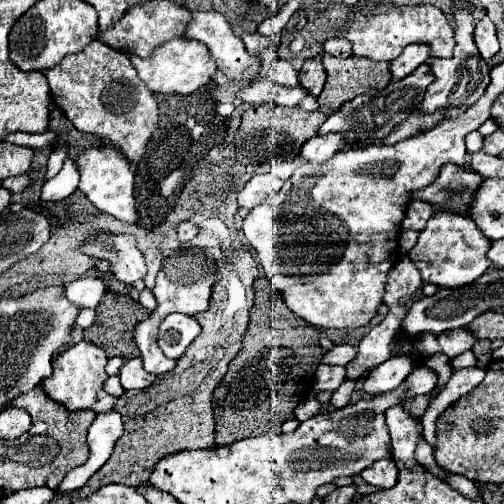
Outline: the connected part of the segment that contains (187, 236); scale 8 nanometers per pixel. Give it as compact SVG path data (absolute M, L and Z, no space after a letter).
M183 222L177 226L177 236L179 236L179 242L189 242L191 238L197 236L197 226L193 222Z

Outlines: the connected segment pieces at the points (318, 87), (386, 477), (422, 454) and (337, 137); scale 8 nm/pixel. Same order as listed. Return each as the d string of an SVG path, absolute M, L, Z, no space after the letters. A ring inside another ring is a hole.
M305 60L301 72L299 72L299 82L305 90L309 90L311 96L319 96L323 86L325 86L325 68L321 60Z
M391 458L373 462L369 468L361 472L361 478L377 488L393 488L397 482L397 466Z
M419 442L417 452L415 452L415 458L417 458L431 474L435 474L435 476L439 476L439 478L447 478L447 476L449 476L449 472L443 470L443 468L437 464L437 460L433 458L433 448L431 448L427 442Z
M333 132L333 134L325 134L325 136L315 136L309 142L305 142L299 158L307 160L307 162L325 162L343 148L345 148L345 136L343 134Z

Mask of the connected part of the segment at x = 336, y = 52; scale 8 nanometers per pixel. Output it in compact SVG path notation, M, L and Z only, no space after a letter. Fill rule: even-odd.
M343 38L328 39L323 44L326 53L333 54L335 58L349 58L351 56L351 42Z

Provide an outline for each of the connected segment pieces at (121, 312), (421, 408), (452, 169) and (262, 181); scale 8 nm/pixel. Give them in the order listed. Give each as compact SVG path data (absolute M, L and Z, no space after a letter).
M107 292L101 300L101 304L97 306L97 316L91 328L85 330L85 340L97 344L99 348L105 350L107 358L113 356L121 356L121 358L139 358L139 348L135 348L133 336L135 336L135 326L145 320L151 312L145 310L141 304L135 304L131 296L121 296L121 294L113 294Z
M425 394L425 396L417 396L417 398L409 400L409 402L403 402L403 406L405 406L405 410L409 410L417 418L421 418L423 412L425 412L425 408L429 406L429 402L431 402L431 398Z
M443 164L437 178L421 188L411 192L411 200L423 200L435 206L435 212L453 212L459 216L469 216L469 206L475 202L475 192L485 178L469 166Z
M267 172L267 174L255 174L245 184L245 188L239 192L237 204L251 210L257 204L261 204L265 200L265 196L271 196L271 194L279 192L281 186L283 186L283 182L275 174L271 174L271 172Z

